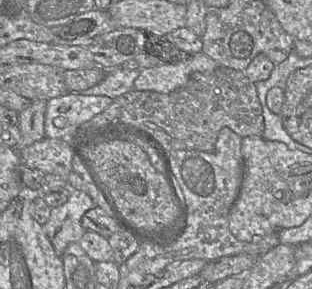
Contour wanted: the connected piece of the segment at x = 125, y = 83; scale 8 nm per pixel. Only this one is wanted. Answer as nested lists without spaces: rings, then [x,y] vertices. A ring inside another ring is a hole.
[[[118,68],[105,70],[107,74],[100,83],[79,94],[86,96],[107,96],[114,101],[118,97],[134,90],[134,81],[142,69],[127,70]]]

